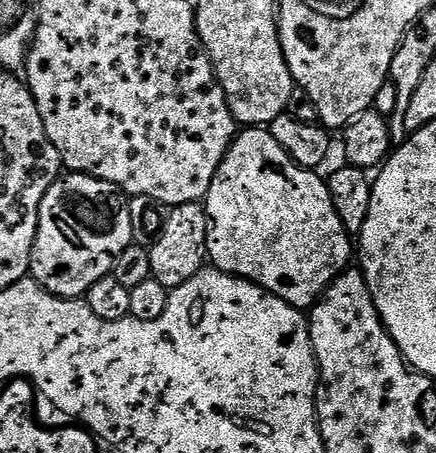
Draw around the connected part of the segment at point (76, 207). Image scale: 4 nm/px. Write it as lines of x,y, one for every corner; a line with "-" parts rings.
69,171
43,195
29,271
32,280
54,297
81,299
99,279
112,274
117,257
131,244
129,197
118,185

